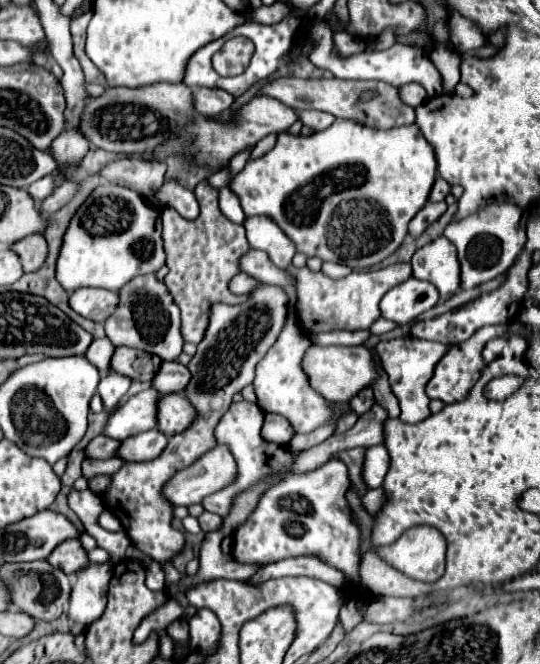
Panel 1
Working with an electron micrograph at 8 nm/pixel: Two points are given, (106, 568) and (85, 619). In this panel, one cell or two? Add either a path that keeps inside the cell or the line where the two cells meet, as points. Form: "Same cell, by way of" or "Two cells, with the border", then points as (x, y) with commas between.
Same cell, by way of (82, 587)

